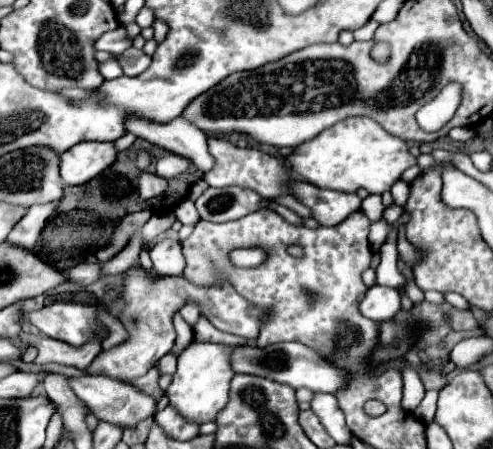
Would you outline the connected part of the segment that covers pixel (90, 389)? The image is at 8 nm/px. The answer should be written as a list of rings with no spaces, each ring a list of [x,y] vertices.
[[[108,375],[78,377],[78,379],[70,379],[70,387],[100,421],[118,425],[120,429],[136,427],[140,421],[156,415],[156,399],[152,399],[150,395],[140,391],[136,385],[126,383],[122,379],[114,379],[114,377],[108,377]]]

